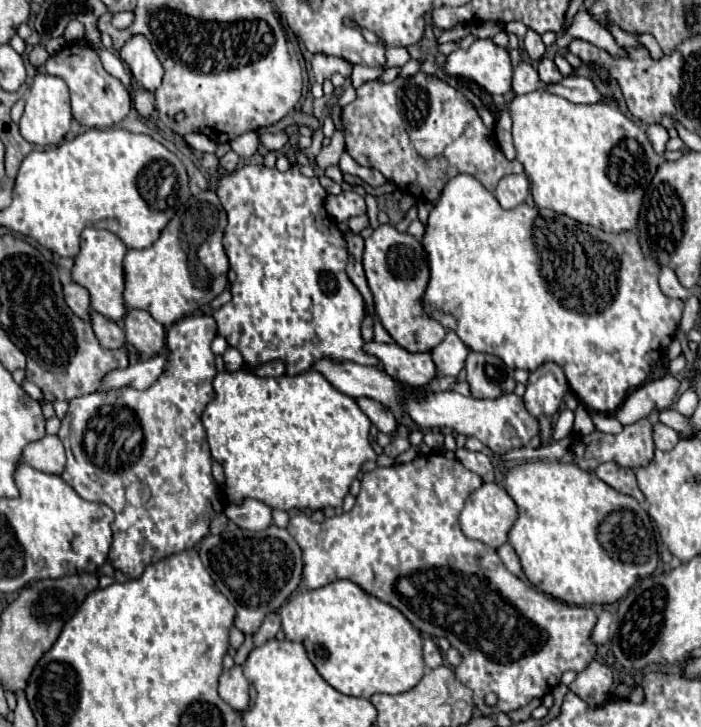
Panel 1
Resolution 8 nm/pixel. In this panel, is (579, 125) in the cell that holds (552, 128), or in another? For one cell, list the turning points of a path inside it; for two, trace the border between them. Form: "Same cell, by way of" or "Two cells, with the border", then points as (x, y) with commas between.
Same cell, by way of (580, 130)

